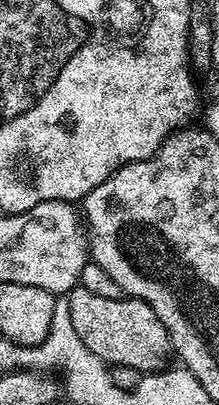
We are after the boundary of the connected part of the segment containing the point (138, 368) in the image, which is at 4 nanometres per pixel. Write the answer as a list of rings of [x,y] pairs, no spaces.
[[[80,285],[71,289],[66,300],[66,315],[74,330],[83,344],[106,364],[130,367],[139,374],[151,374],[167,367],[167,360],[172,356],[169,332],[145,300],[103,298]]]

